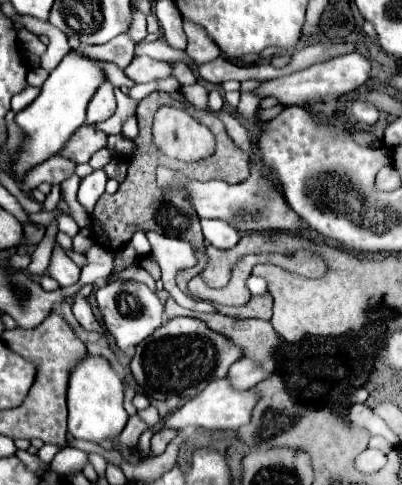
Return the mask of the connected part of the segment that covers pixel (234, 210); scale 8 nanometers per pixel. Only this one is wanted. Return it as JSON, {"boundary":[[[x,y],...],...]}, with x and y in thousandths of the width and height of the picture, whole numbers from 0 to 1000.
{"boundary":[[[624,342],[614,371],[595,379],[565,379],[565,375],[485,375],[485,371],[460,371],[445,355],[430,355],[420,346],[391,346],[391,375],[400,388],[425,388],[425,384],[460,384],[470,412],[490,437],[495,449],[535,449],[535,454],[560,454],[570,458],[595,482],[614,478],[729,478],[749,482],[759,474],[759,462],[749,458],[744,441],[709,416],[709,404],[699,400],[694,384],[684,379],[679,367],[659,363],[649,342]]]}

